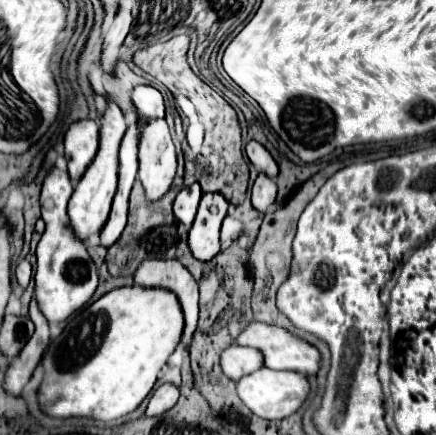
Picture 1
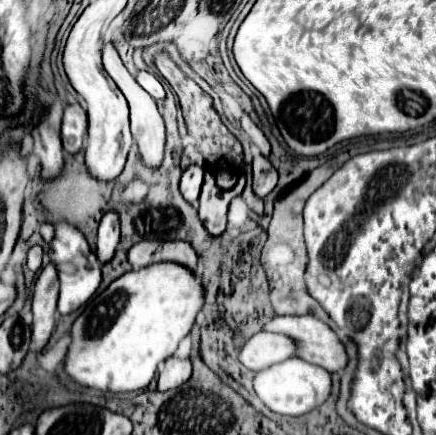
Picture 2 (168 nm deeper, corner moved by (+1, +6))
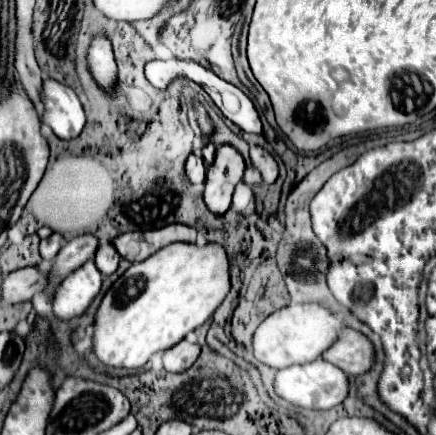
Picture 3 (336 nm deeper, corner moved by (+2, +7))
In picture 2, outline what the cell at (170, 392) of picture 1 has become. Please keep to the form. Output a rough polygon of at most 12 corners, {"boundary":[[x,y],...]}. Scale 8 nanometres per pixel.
{"boundary":[[167,359],[157,391],[177,389],[191,377],[189,359]]}

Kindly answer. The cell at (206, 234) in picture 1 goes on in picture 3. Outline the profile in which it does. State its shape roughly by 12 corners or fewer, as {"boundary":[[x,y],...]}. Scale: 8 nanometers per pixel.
{"boundary":[[218,146],[208,168],[204,202],[224,214],[244,176],[244,159]]}

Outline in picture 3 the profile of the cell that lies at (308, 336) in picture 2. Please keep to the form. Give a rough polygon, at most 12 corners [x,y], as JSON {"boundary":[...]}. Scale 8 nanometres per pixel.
{"boundary":[[344,328],[324,360],[348,376],[374,366],[376,352],[362,332]]}

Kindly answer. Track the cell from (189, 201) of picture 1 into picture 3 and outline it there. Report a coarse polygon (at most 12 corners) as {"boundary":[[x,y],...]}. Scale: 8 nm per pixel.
{"boundary":[[189,155],[186,174],[192,184],[204,184],[207,167],[202,156]]}

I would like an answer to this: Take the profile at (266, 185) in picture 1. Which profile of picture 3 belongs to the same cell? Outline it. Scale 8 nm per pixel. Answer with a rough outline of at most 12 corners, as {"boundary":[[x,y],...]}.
{"boundary":[[262,146],[250,148],[250,160],[266,184],[278,178],[278,162]]}

